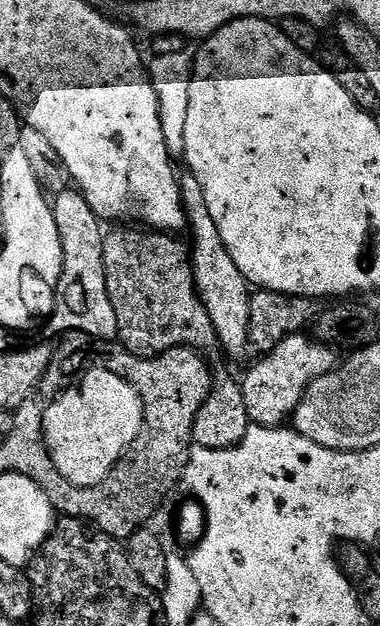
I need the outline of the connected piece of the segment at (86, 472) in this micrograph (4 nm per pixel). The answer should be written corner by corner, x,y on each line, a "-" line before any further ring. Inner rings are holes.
94,366
72,385
66,386
54,399
57,400
50,402
45,408
43,433
45,448
49,450
51,461
55,461
55,469
59,469
65,480
76,487
99,485
99,481
108,477
113,466
132,447
137,434
141,432
141,426
145,424
145,406
139,393
123,377
106,371
103,367

